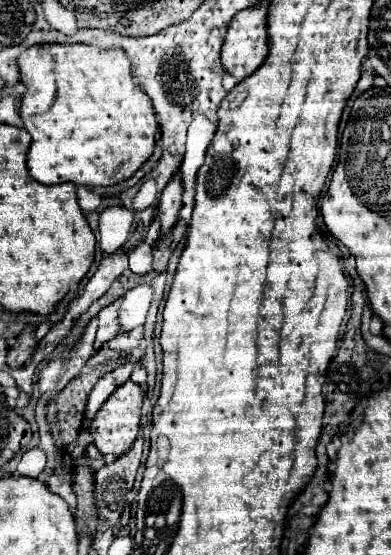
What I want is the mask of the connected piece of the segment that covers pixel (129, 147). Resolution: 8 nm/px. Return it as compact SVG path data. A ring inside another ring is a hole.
M36 45L18 57L22 83L28 87L22 97L20 117L32 135L28 151L28 171L44 185L74 183L84 187L116 185L130 179L154 153L158 123L150 97L134 83L130 61L122 49L96 49L90 45Z

